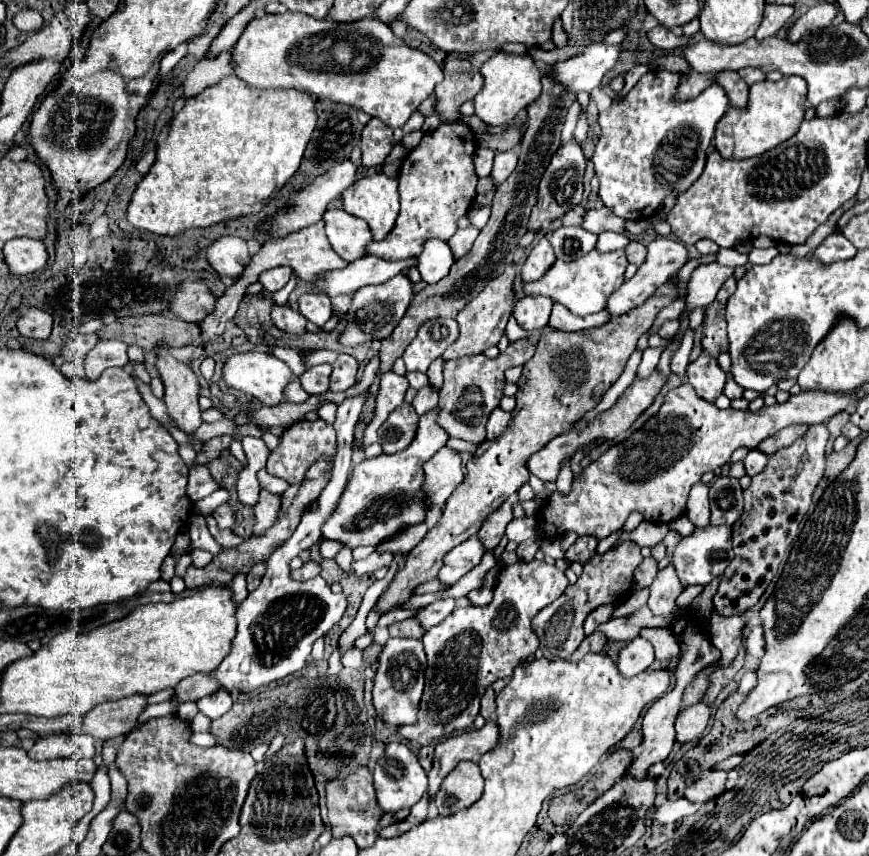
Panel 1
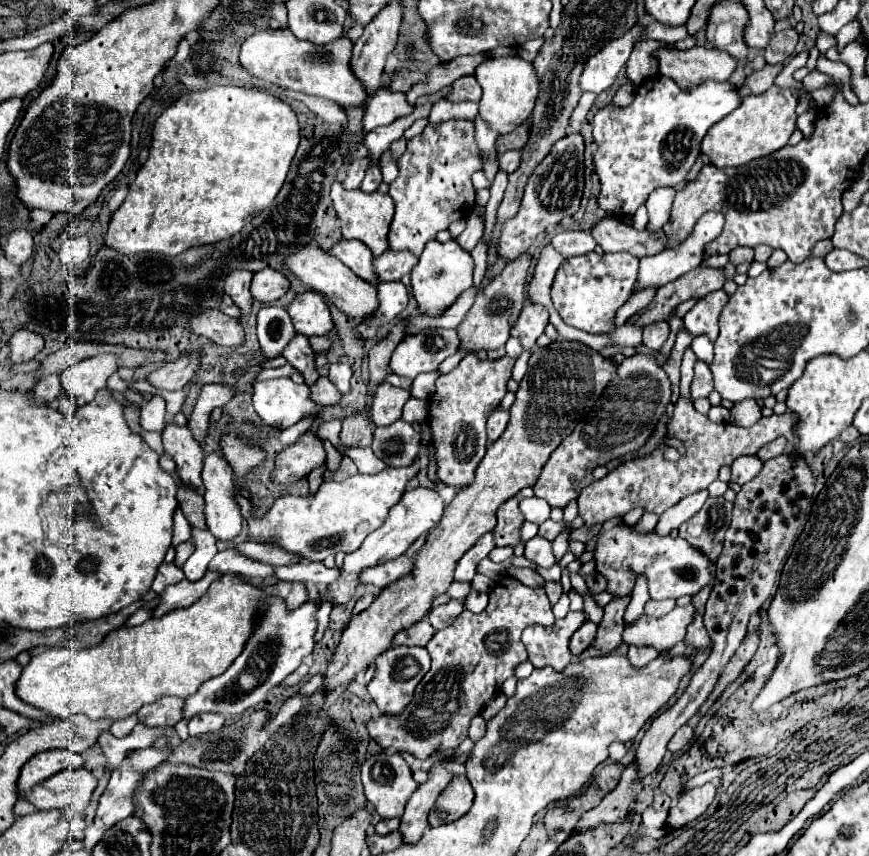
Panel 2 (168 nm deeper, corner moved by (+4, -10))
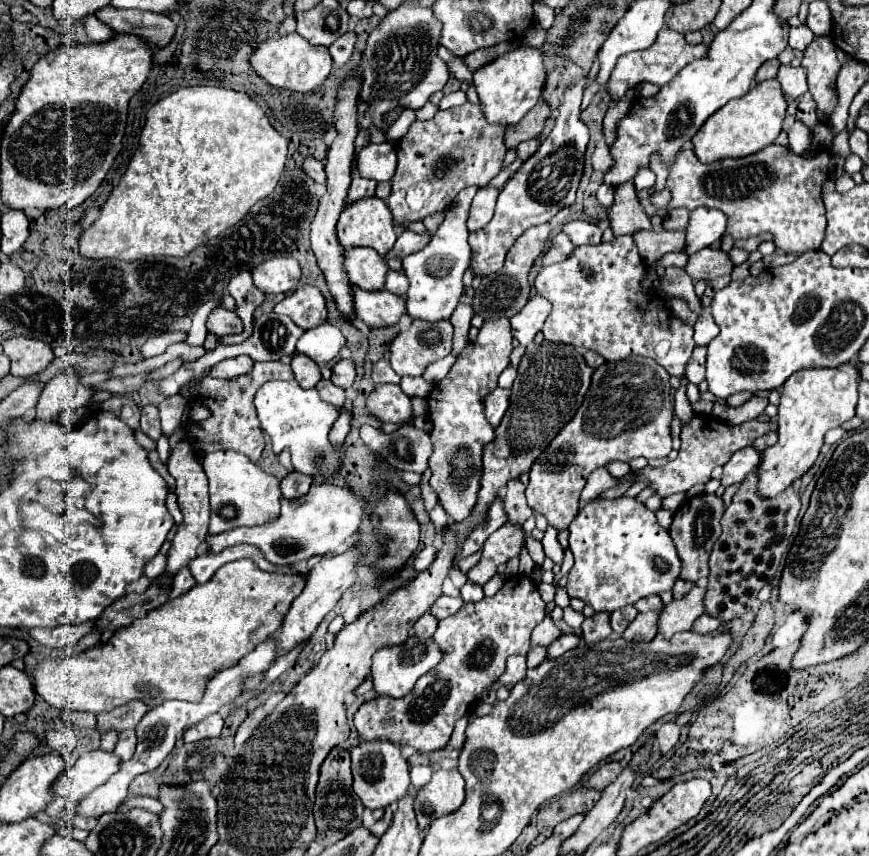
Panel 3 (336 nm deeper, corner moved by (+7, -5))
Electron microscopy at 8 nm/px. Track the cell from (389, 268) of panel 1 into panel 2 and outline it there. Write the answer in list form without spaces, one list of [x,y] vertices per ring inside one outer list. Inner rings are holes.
[[[386,251],[384,255],[374,259],[374,271],[380,277],[380,281],[398,281],[402,275],[408,275],[416,263],[416,255],[404,251]]]

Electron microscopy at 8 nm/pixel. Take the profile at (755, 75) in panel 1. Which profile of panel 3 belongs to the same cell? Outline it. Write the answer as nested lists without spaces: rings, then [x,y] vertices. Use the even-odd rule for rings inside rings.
[[[775,58],[775,60],[769,60],[769,62],[765,62],[759,70],[757,70],[757,76],[755,76],[755,82],[759,84],[759,82],[763,82],[763,80],[769,80],[769,78],[775,78],[777,76],[777,70],[779,70],[779,60]]]

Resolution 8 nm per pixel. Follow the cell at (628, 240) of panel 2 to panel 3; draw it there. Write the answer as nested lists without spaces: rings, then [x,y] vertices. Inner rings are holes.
[[[637,230],[633,240],[639,248],[639,254],[645,264],[657,262],[667,252],[681,252],[683,248],[683,230]]]

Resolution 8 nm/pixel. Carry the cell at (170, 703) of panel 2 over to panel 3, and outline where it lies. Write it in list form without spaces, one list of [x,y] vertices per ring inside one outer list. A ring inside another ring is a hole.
[[[135,700],[135,702],[129,702],[125,706],[119,706],[111,712],[103,712],[97,716],[97,724],[99,724],[99,732],[105,732],[105,730],[127,730],[127,728],[137,728],[137,724],[141,722],[141,718],[149,712],[149,706]]]

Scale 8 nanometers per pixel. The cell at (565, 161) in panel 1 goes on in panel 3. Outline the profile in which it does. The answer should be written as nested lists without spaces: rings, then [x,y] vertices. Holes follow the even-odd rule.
[[[585,78],[579,86],[571,86],[567,90],[567,98],[559,108],[557,124],[549,138],[539,146],[539,150],[523,162],[523,166],[513,174],[513,178],[505,184],[503,192],[497,198],[497,208],[493,220],[471,234],[471,250],[473,250],[473,268],[475,274],[491,274],[497,272],[513,242],[531,226],[549,222],[561,208],[567,208],[575,202],[575,192],[579,180],[583,176],[583,156],[589,142],[589,130],[579,120],[579,104],[585,90]]]

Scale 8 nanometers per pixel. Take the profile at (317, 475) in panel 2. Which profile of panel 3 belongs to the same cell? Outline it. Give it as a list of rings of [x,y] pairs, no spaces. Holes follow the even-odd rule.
[[[343,410],[343,412],[339,414],[339,418],[335,420],[331,432],[329,432],[331,444],[334,446],[341,446],[341,444],[345,442],[345,436],[347,436],[349,428],[351,428],[351,414],[349,414],[347,410]]]

